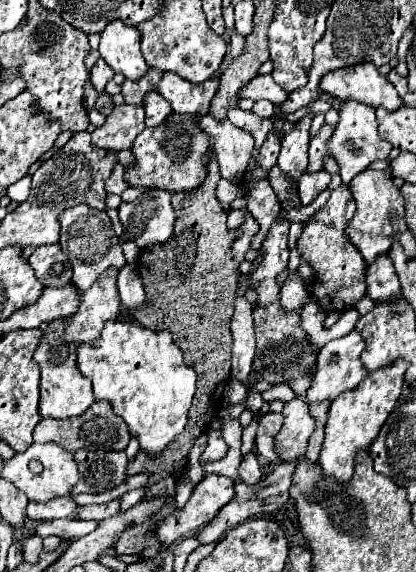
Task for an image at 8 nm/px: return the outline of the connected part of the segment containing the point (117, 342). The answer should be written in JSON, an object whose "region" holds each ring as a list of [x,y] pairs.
{"region":[[[108,321],[100,339],[94,345],[80,345],[78,369],[92,381],[96,401],[110,401],[112,411],[124,419],[132,437],[138,439],[140,449],[152,457],[160,455],[164,447],[184,431],[188,421],[188,409],[196,391],[196,371],[184,363],[182,351],[174,345],[168,331],[150,331],[142,325],[128,321]]]}

